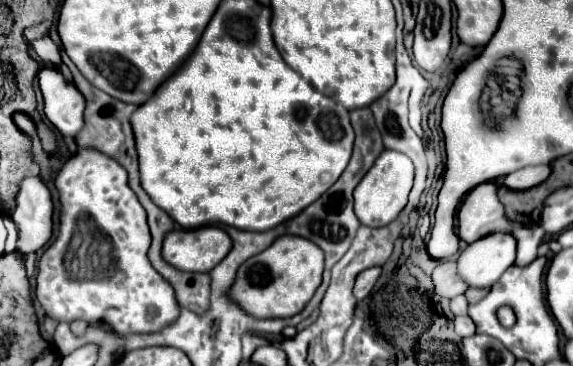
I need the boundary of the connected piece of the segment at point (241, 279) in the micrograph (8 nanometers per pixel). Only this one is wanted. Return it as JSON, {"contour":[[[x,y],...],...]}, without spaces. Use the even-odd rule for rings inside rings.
{"contour":[[[281,235],[271,243],[271,247],[247,259],[239,267],[229,297],[259,319],[293,317],[303,311],[315,289],[321,285],[321,273],[323,251],[315,243],[309,243],[309,239],[297,239],[293,235]]]}

